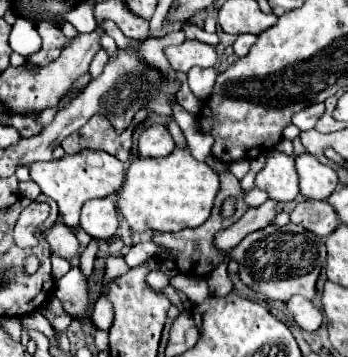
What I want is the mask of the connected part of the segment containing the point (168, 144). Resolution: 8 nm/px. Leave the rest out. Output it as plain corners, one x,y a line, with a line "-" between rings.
156,124
156,126
146,128
140,134
140,140
138,140
140,156
160,158
160,156
168,156
172,150
174,150
174,140
172,140
170,132
164,126

